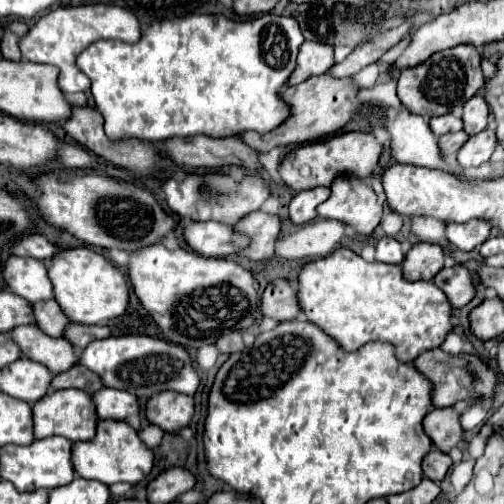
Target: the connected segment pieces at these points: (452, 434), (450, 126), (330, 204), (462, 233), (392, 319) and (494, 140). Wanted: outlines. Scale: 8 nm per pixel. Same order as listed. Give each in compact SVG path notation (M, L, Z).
M454 407L432 409L424 421L424 429L434 445L444 453L448 453L452 447L458 447L466 435L460 425L460 411Z
M442 115L442 117L434 117L430 119L430 129L434 129L436 135L444 135L450 131L460 131L462 129L462 119L456 115Z
M344 173L334 179L332 195L318 207L318 217L338 219L358 229L360 235L370 235L382 221L382 203L374 189L356 175Z
M472 219L470 223L454 223L450 221L446 225L446 237L452 245L456 245L462 251L472 251L478 245L482 245L490 235L492 223L484 219Z
M340 247L330 257L308 263L298 277L298 299L308 321L330 333L346 351L358 351L370 341L386 341L398 347L398 359L408 363L420 353L440 347L452 331L452 305L434 281L406 281L400 265L364 261L354 251Z
M484 129L482 133L470 137L470 141L458 151L460 167L472 169L472 167L480 167L482 163L490 161L496 145L498 145L498 137L492 129Z

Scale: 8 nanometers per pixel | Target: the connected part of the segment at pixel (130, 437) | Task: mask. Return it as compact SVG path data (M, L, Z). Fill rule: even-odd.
M100 421L94 441L82 441L82 443L78 441L74 445L72 461L74 461L74 471L84 479L96 479L106 485L114 483L136 485L150 475L154 467L154 453L142 443L138 431L130 427L126 421Z

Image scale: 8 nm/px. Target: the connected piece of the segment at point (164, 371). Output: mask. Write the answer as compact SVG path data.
M122 335L92 341L86 351L82 351L80 363L98 373L106 387L124 389L140 399L150 399L162 391L194 395L200 387L198 369L182 345L148 335Z

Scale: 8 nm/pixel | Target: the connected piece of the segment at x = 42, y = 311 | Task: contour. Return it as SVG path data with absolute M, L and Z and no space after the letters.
M54 299L34 303L34 315L36 325L50 337L64 337L66 327L72 323L70 317L66 317L62 307Z

